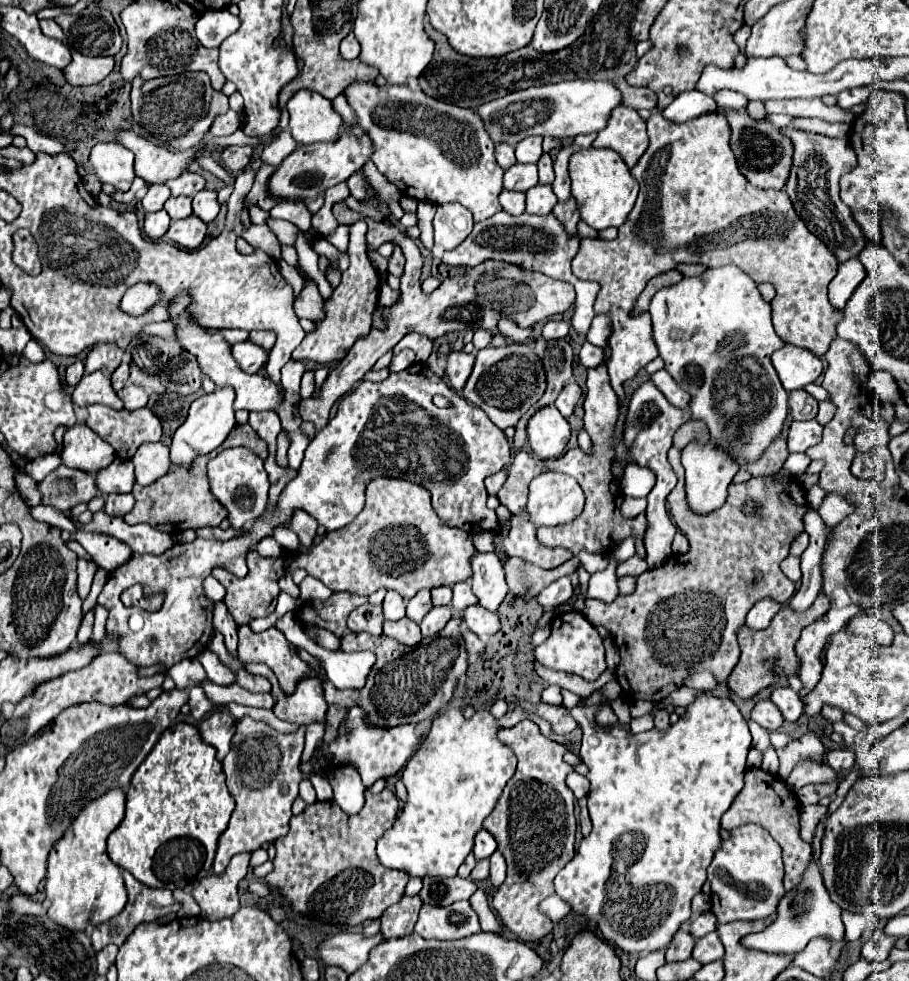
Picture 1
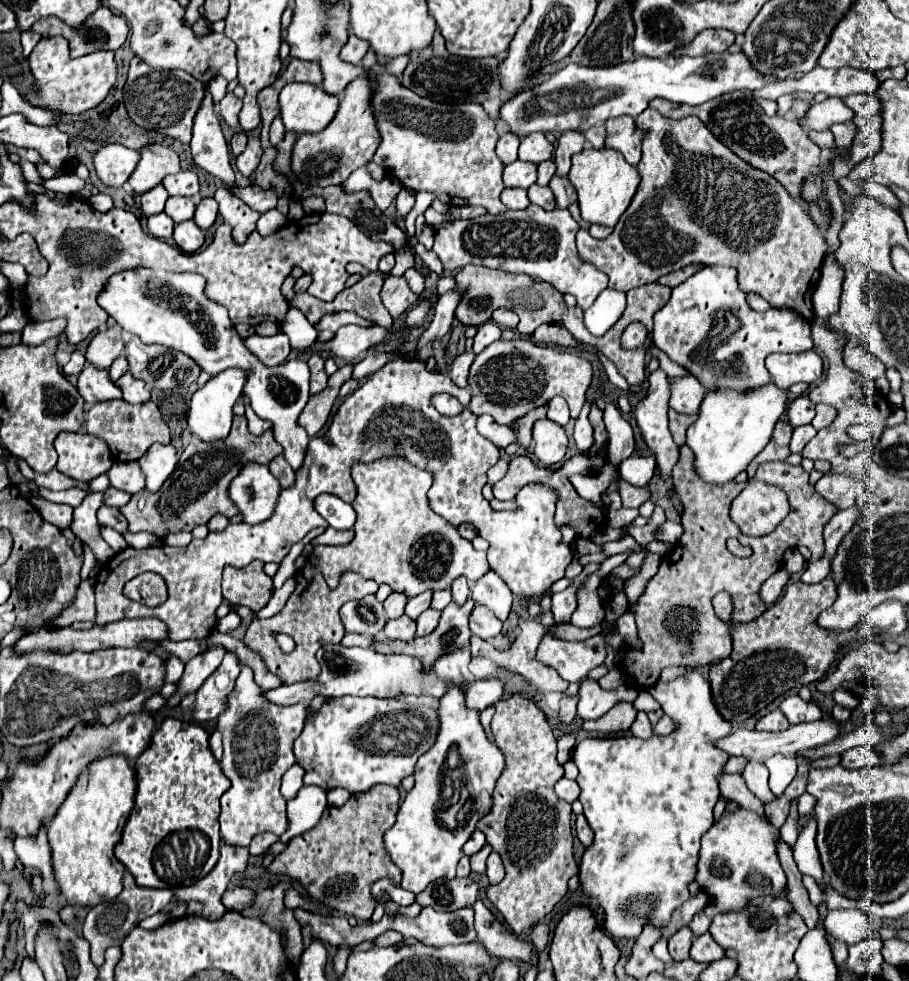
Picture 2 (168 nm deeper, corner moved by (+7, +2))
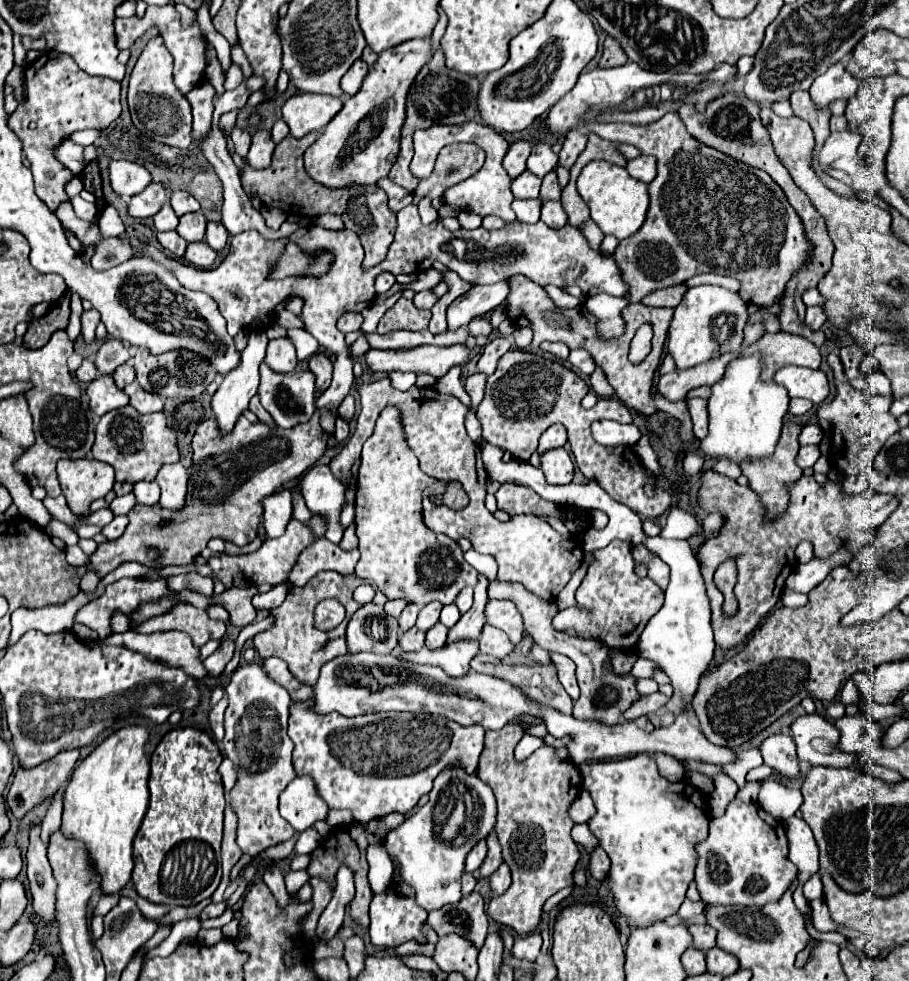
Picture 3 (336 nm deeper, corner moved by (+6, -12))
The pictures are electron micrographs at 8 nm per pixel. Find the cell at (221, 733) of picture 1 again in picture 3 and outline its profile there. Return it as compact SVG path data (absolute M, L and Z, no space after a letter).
M223 757L223 763L219 767L219 773L223 777L223 785L225 785L225 791L231 791L231 787L235 785L235 767L231 763L231 759Z

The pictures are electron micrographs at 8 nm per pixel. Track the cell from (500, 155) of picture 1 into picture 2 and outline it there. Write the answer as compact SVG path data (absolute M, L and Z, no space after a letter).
M504 133L500 139L498 139L498 145L496 145L496 155L500 157L500 161L504 165L512 163L518 159L518 145L520 145L520 137L514 135L514 133Z

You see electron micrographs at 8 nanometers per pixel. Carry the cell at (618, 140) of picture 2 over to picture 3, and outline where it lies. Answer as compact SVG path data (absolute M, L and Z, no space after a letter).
M639 155L637 159L631 159L627 161L625 165L627 173L643 183L651 183L655 179L655 157L645 157L645 155Z

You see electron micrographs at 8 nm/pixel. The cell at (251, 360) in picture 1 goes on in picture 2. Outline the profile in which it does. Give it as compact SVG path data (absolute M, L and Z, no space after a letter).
M278 333L272 337L252 335L244 343L264 365L270 365L270 367L284 363L292 351L292 347L288 343L288 335L284 335L284 333Z

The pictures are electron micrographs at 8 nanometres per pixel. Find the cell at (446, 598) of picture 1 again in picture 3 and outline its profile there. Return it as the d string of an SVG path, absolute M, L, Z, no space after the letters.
M451 603L451 605L445 605L445 607L443 607L439 621L441 621L445 627L453 627L453 625L459 621L459 617L461 617L459 609Z

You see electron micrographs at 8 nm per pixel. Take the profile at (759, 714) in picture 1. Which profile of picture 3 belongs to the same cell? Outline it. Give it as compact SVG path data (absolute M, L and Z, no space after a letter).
M785 733L769 735L765 741L761 741L759 751L763 755L765 765L773 767L779 775L787 775L787 777L799 775L799 765L797 765L799 759L791 735Z

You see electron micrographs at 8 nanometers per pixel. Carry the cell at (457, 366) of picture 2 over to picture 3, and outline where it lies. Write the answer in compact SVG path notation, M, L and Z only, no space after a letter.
M473 373L473 375L469 375L465 379L465 391L469 393L473 407L477 407L481 403L481 399L483 399L485 379L487 379L487 375L483 375L483 373Z

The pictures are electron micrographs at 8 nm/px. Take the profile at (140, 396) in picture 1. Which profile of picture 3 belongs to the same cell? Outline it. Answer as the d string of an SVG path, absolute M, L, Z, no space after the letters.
M129 383L123 389L129 399L131 399L131 407L135 407L139 413L155 413L155 411L163 411L163 399L159 395L147 393L139 387L139 383Z

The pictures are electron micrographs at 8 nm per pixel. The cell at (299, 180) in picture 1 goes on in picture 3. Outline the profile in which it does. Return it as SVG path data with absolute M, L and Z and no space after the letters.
M429 39L409 41L379 55L373 69L369 69L359 93L345 99L339 115L335 115L319 139L305 151L305 171L313 181L331 189L341 189L353 185L373 185L381 177L387 177L387 171L399 153L407 91L431 55Z

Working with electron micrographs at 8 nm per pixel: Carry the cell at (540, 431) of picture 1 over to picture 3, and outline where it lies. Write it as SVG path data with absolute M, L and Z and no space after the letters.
M563 447L545 451L541 455L541 471L545 473L547 483L553 485L567 485L573 479L573 461Z

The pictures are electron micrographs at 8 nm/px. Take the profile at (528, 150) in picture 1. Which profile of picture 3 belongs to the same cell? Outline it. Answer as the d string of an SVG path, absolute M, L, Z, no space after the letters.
M537 143L531 149L531 155L527 159L527 171L531 171L537 177L545 177L549 171L553 171L557 165L557 155L551 151L551 145Z

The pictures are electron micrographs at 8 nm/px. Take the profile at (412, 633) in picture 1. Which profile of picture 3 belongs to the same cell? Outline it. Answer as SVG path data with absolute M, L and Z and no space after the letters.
M411 627L409 631L399 635L399 647L403 651L419 651L425 645L425 633L417 627Z

